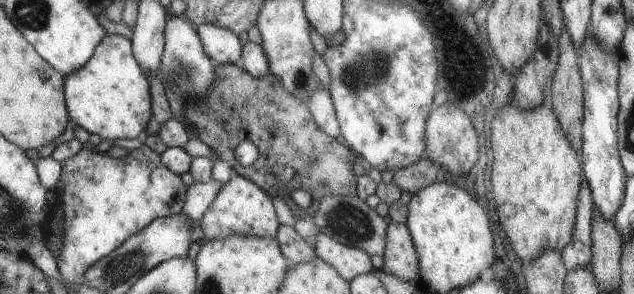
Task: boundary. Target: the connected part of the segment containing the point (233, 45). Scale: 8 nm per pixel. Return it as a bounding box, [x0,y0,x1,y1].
[195,23,242,65]

